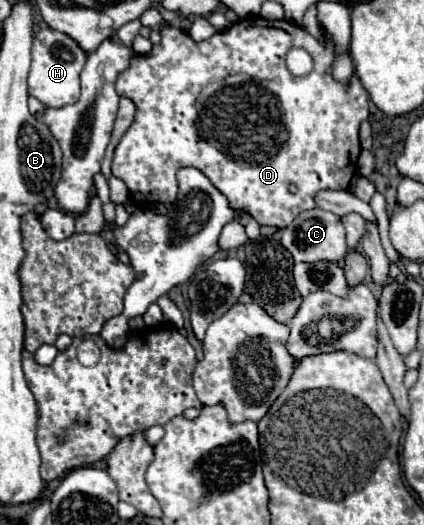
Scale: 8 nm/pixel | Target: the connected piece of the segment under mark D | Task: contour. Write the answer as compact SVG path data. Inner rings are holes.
M254 17L252 23L250 19L240 19L236 21L230 29L226 31L220 31L220 33L214 33L210 39L206 41L194 41L184 29L178 29L174 25L166 25L162 31L160 31L162 39L160 43L153 45L152 50L148 55L134 55L130 59L130 67L126 71L122 71L118 75L118 81L116 81L116 93L120 97L126 97L130 99L134 105L136 105L136 117L134 117L134 123L130 125L130 129L124 133L124 137L120 139L116 151L114 151L114 161L112 161L112 175L122 179L132 195L132 201L136 205L144 205L144 207L150 207L154 203L174 203L176 201L176 195L178 195L178 181L176 181L176 171L182 169L182 167L196 167L196 169L202 169L202 173L212 181L212 185L230 201L230 207L234 211L246 211L252 219L256 219L260 225L270 225L270 227L278 227L278 229L284 229L288 227L302 211L306 209L316 209L316 193L322 191L322 189L340 189L340 191L346 191L350 187L350 181L356 173L356 161L358 161L358 155L360 155L360 141L358 141L358 127L364 119L368 119L368 103L366 103L366 89L362 87L358 75L350 77L350 81L336 81L332 77L332 65L336 61L336 45L334 45L334 39L330 33L324 33L326 37L326 45L322 41L318 41L316 37L312 37L308 31L304 31L302 27L294 25L294 23L288 23L288 21L268 21L262 19L262 17ZM292 47L302 47L306 49L312 59L314 59L314 73L308 73L304 77L294 77L292 73L288 73L288 67L286 67L286 53L292 49ZM266 79L272 81L272 87L276 87L274 83L280 81L280 95L274 95L274 93L268 93L266 95ZM208 97L218 97L218 101L206 101ZM290 185L296 185L296 193L290 193Z

